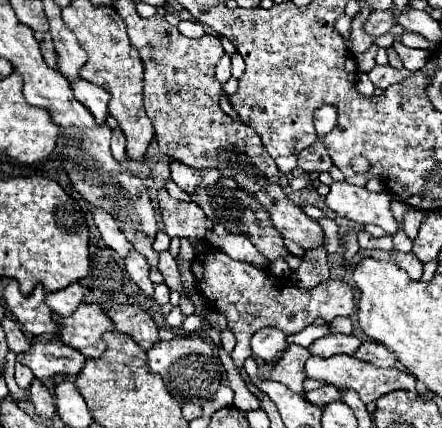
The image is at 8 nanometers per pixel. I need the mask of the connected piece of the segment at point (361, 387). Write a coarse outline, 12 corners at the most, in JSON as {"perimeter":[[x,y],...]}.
{"perimeter":[[315,357],[311,379],[357,391],[363,403],[385,393],[417,395],[415,377],[347,357]]}

